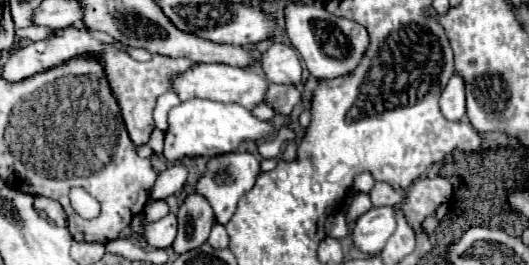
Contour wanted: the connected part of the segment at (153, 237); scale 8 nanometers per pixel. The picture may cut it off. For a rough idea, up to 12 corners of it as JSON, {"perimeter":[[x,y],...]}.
{"perimeter":[[174,213],[142,225],[132,219],[132,229],[144,235],[150,247],[168,249],[176,239]]}

